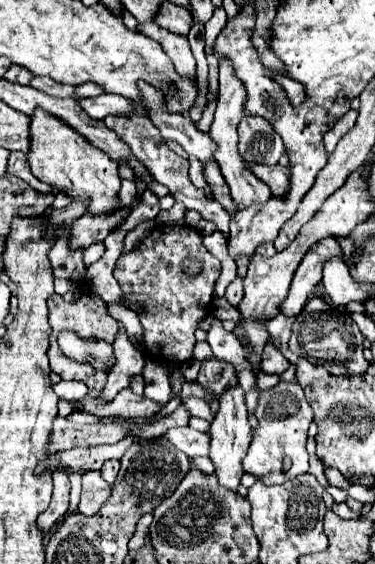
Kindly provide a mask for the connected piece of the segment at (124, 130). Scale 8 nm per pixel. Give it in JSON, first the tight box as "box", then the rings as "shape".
{"box":[103,115,231,235],"shape":[[[109,115],[109,117],[105,117],[103,121],[105,121],[105,125],[107,125],[109,129],[113,129],[113,131],[119,135],[119,139],[123,139],[123,141],[131,147],[131,151],[135,153],[135,157],[139,157],[139,159],[143,161],[143,165],[145,165],[147,171],[155,177],[155,181],[161,183],[161,185],[165,185],[165,187],[169,189],[169,193],[173,195],[175,201],[183,203],[187,209],[199,211],[199,213],[203,215],[203,219],[213,221],[213,223],[217,225],[217,229],[227,235],[231,215],[229,215],[217,201],[209,201],[209,199],[205,197],[203,189],[193,187],[193,183],[189,181],[189,175],[187,175],[187,171],[189,171],[189,161],[183,159],[183,157],[179,157],[177,153],[173,153],[173,151],[167,147],[167,143],[163,141],[163,137],[159,137],[159,129],[155,129],[155,125],[151,125],[151,121],[149,121],[145,115],[133,115],[133,117],[127,117],[127,115]]]}

